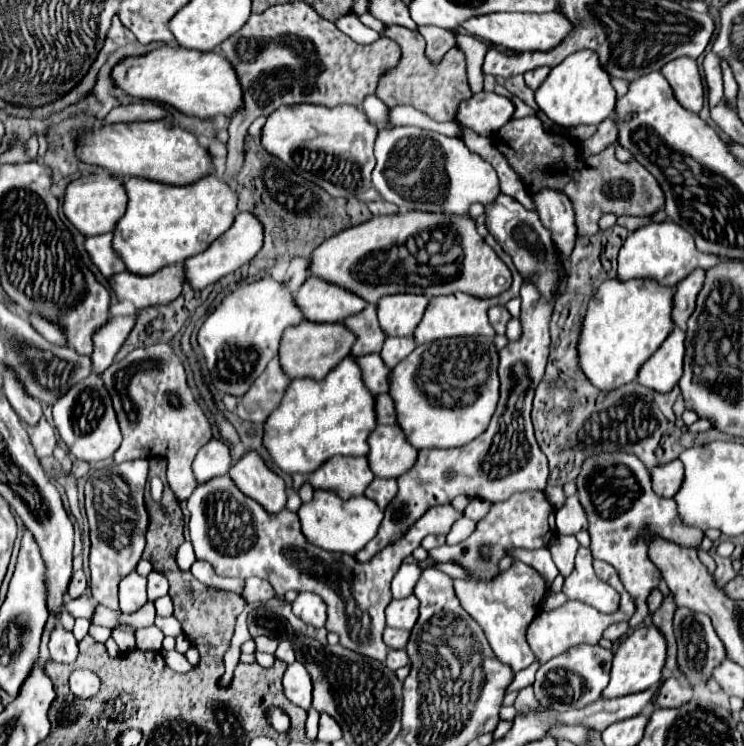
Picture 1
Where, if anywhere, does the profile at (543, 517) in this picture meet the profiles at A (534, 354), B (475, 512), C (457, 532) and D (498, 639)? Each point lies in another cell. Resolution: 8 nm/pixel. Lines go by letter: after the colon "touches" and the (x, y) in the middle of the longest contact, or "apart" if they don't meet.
A: touches (516, 493)
B: touches (485, 514)
C: touches (462, 539)
D: touches (484, 581)

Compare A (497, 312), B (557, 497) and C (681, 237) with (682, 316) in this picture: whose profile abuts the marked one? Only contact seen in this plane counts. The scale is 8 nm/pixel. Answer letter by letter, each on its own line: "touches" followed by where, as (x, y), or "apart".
A: apart
B: apart
C: touches (690, 271)

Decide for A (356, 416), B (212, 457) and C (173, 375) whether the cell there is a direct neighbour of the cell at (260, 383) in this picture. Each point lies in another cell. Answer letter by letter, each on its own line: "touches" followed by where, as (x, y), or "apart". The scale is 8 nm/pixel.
A: touches (280, 401)
B: apart
C: apart

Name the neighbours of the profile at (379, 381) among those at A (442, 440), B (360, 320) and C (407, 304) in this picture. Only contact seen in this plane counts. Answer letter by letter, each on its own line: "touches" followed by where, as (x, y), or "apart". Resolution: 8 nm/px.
A: touches (389, 381)
B: touches (368, 353)
C: apart

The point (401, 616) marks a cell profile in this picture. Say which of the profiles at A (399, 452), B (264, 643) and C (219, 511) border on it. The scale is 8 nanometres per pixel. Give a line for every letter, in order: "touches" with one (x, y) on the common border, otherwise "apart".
A: apart
B: apart
C: touches (384, 613)

